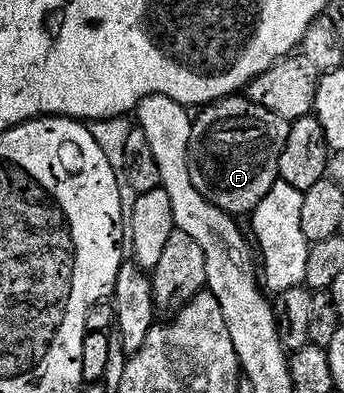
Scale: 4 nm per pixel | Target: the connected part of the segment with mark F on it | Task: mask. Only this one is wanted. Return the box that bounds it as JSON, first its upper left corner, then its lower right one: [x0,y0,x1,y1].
[187,95,290,215]

